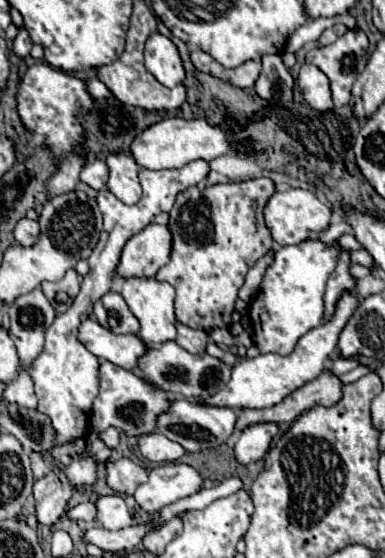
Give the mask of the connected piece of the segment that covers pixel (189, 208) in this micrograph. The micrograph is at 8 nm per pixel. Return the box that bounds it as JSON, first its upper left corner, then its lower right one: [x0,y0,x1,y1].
[154,178,274,330]

